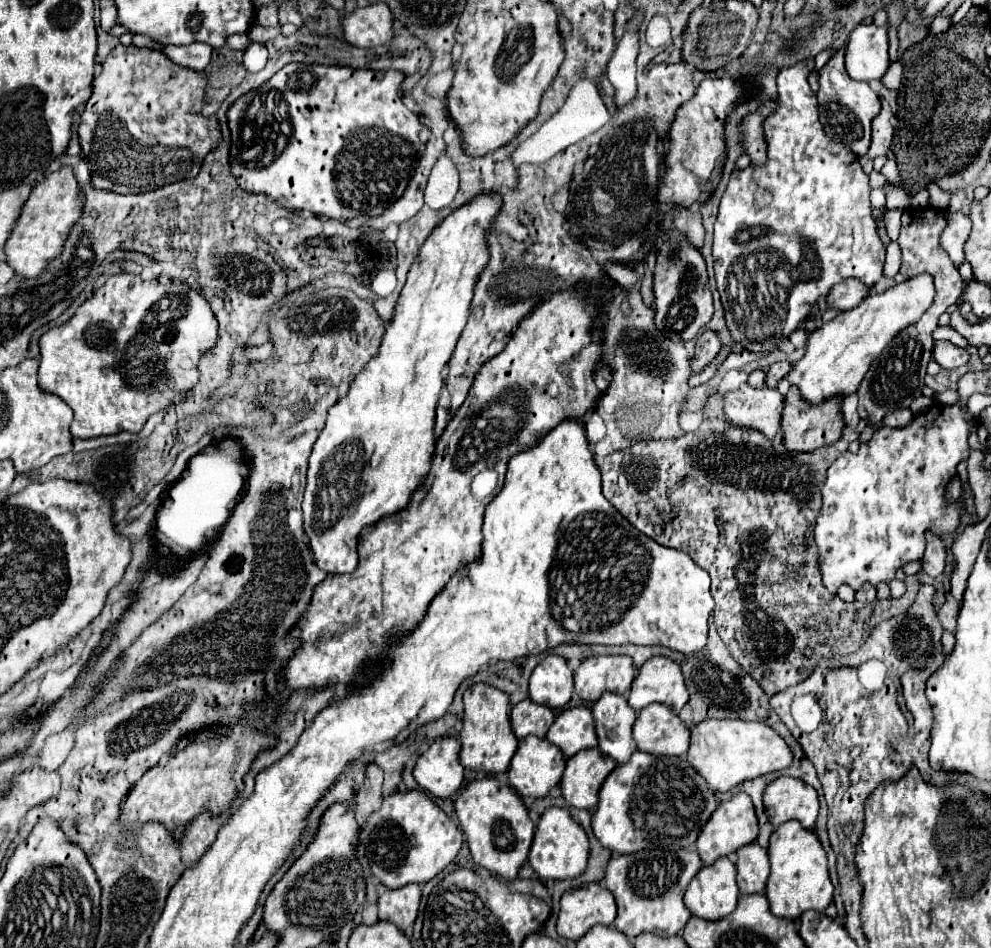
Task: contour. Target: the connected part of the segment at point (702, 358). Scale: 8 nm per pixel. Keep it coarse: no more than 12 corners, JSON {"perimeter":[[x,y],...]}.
{"perimeter":[[706,329],[698,337],[692,373],[700,371],[718,355],[722,341]]}

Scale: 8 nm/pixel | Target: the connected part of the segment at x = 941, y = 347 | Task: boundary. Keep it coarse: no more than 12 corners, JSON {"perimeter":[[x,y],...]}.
{"perimeter":[[936,341],[934,359],[944,369],[970,361],[968,349]]}

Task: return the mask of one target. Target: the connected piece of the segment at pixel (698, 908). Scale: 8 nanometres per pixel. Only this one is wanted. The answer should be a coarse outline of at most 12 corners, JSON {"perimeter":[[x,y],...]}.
{"perimeter":[[704,865],[688,883],[694,917],[722,919],[736,909],[736,865]]}

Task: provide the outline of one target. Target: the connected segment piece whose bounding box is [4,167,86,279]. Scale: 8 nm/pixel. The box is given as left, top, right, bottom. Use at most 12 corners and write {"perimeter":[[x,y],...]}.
{"perimeter":[[72,167],[32,189],[4,247],[36,279],[62,253],[86,197]]}

